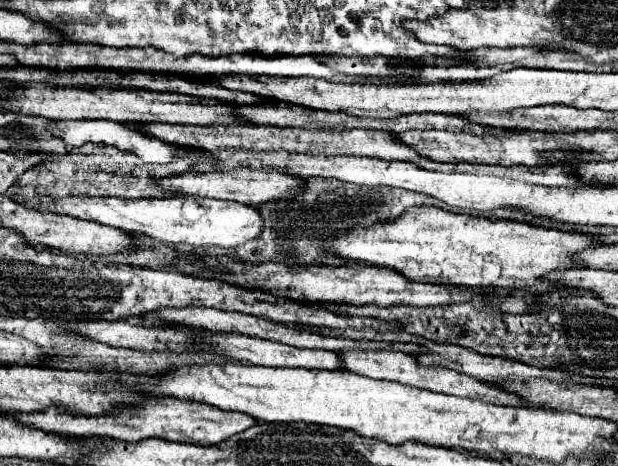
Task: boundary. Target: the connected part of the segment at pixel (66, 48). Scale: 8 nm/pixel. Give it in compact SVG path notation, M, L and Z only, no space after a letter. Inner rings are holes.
M63 42L63 44L37 44L37 46L21 46L17 58L27 62L27 66L37 66L37 68L47 68L47 70L75 70L83 66L103 66L111 70L121 70L121 72L131 72L131 70L143 71L170 71L170 66L176 59L168 53L160 52L161 57L148 58L146 50L143 48L115 48L109 46L99 46L99 44L75 44L75 42Z

